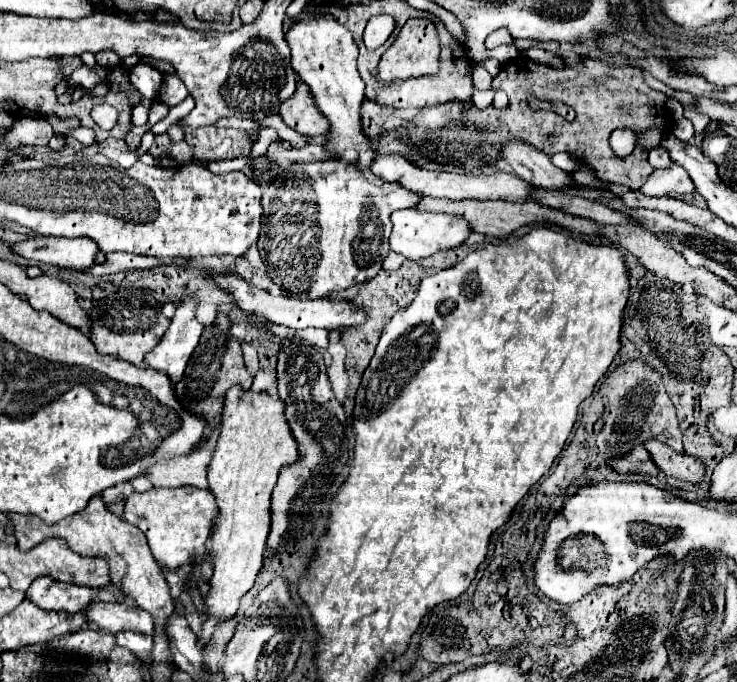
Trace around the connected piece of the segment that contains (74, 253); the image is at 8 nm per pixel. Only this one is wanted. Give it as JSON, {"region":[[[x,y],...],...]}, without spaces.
{"region":[[[39,236],[37,240],[23,240],[13,244],[13,252],[35,260],[39,264],[55,264],[75,272],[87,272],[95,264],[99,246],[89,238],[57,238]]]}

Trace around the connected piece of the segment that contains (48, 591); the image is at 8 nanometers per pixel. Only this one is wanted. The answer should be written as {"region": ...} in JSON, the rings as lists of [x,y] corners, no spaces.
{"region":[[[41,576],[39,580],[33,580],[25,598],[43,610],[65,610],[75,614],[85,610],[93,602],[95,594],[97,588],[67,584],[51,580],[51,576]]]}

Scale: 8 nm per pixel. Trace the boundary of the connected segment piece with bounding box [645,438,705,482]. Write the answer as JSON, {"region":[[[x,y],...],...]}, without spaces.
{"region":[[[653,438],[645,442],[645,448],[651,454],[657,468],[663,470],[667,476],[675,476],[675,478],[689,480],[689,482],[701,482],[705,474],[705,464],[701,460],[687,456],[687,454],[679,454],[671,446],[659,440],[653,440]]]}

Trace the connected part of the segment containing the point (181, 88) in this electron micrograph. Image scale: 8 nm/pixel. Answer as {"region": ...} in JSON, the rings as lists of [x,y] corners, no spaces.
{"region":[[[175,72],[167,74],[165,80],[163,80],[163,84],[161,84],[159,98],[161,98],[167,106],[175,106],[175,104],[183,102],[187,96],[189,96],[189,92],[187,92],[183,80],[181,80]]]}

